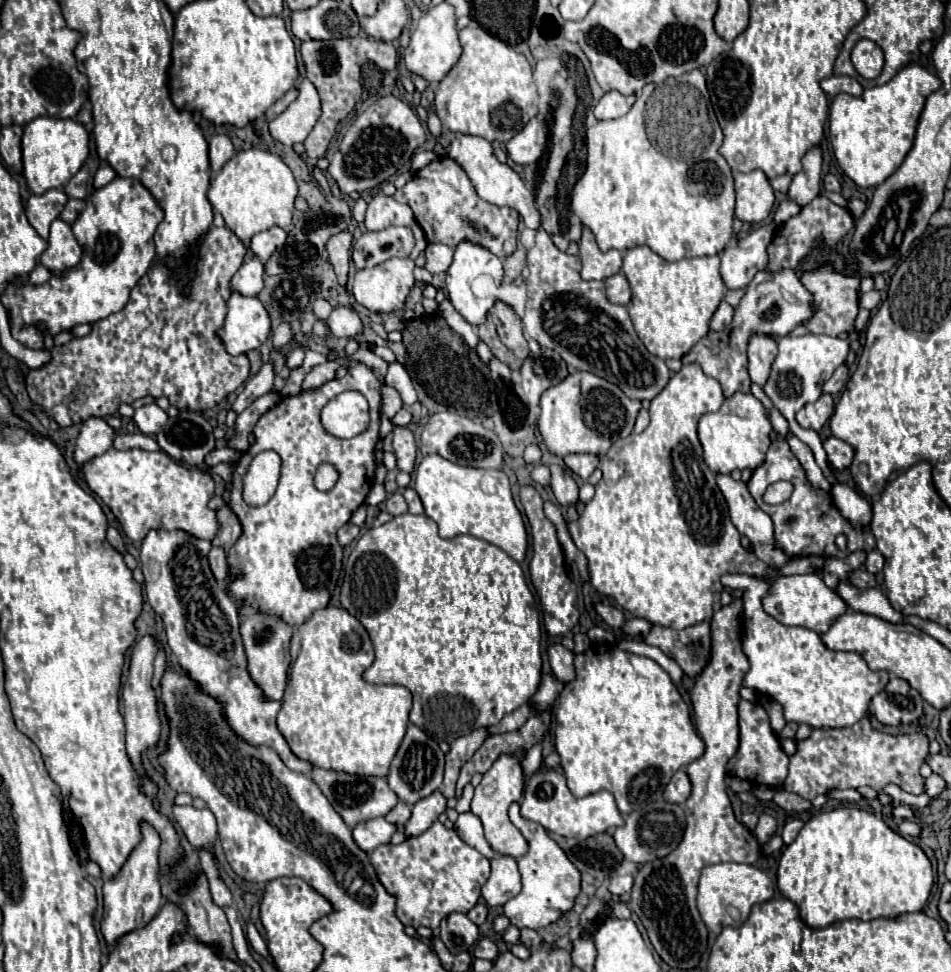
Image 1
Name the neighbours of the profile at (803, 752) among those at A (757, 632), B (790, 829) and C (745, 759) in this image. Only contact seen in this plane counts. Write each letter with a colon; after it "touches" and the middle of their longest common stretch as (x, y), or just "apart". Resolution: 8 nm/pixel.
A: touches (841, 727)
B: apart
C: touches (787, 772)

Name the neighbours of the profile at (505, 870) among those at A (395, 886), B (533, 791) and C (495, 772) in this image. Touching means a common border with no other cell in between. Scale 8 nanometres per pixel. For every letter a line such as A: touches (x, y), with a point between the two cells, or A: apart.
A: touches (486, 881)
B: apart
C: touches (507, 855)

